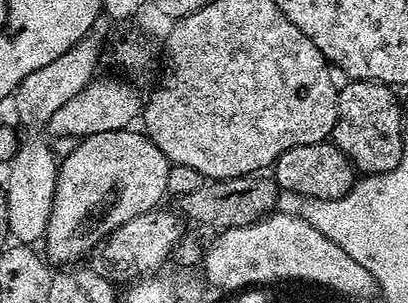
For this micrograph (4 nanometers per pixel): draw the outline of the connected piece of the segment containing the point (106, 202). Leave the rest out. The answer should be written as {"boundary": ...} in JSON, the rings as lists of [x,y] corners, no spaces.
{"boundary":[[[125,128],[115,131],[106,131],[101,134],[89,135],[82,138],[78,142],[79,145],[67,158],[60,160],[58,162],[58,173],[56,175],[56,187],[55,194],[52,197],[51,210],[49,211],[47,229],[43,233],[41,240],[42,247],[47,248],[47,255],[45,254],[46,260],[53,263],[56,261],[59,267],[67,267],[72,263],[77,263],[73,261],[79,261],[88,256],[94,250],[96,245],[99,245],[103,240],[109,236],[113,231],[117,231],[117,227],[121,227],[121,223],[129,223],[129,219],[137,219],[137,215],[142,213],[148,213],[150,209],[156,208],[160,204],[159,201],[162,197],[166,198],[168,196],[167,184],[169,183],[169,167],[171,162],[167,160],[166,155],[162,153],[156,145],[153,144],[150,137],[144,135],[142,132],[134,133],[134,128]]]}

